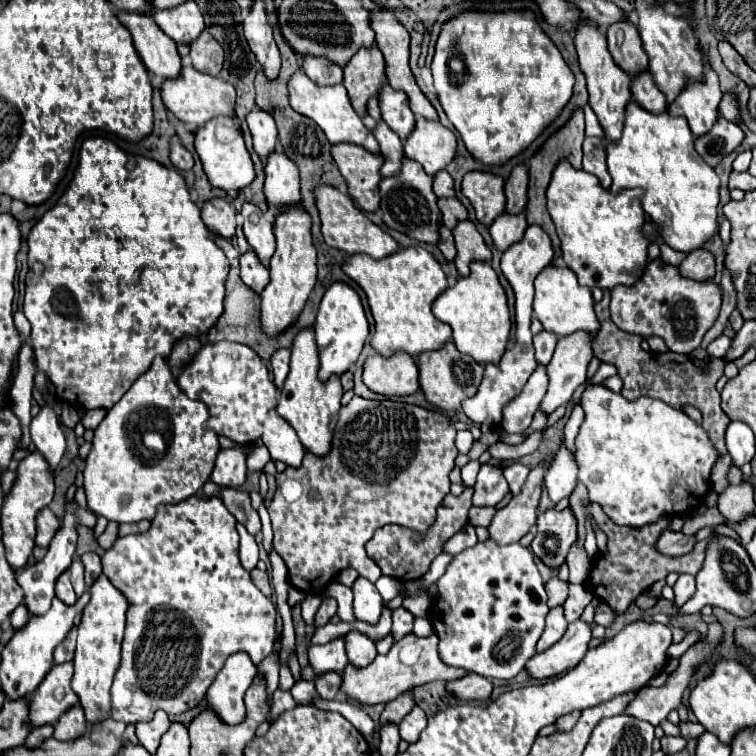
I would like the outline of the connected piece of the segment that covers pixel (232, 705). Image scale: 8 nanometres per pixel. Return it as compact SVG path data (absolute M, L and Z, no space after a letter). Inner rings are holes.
M234 653L224 663L222 671L216 675L208 689L208 705L216 711L220 719L236 725L244 719L244 693L256 675L256 665L248 653Z

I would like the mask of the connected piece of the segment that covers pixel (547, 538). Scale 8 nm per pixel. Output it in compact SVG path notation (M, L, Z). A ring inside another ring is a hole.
M556 507L538 515L538 533L532 541L532 551L552 569L558 569L576 541L576 515L570 507L558 511Z

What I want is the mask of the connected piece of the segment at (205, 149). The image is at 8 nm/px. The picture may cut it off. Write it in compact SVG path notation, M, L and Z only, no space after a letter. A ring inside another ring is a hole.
M216 117L216 119L208 121L206 125L202 125L200 129L196 129L194 135L196 135L194 147L200 155L200 161L204 165L204 171L208 175L208 181L212 183L212 187L220 187L224 191L230 191L230 189L238 191L254 181L256 171L254 171L252 157L244 145L242 131L238 129L238 125L232 119Z

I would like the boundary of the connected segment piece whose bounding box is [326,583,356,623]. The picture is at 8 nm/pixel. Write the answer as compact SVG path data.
M330 583L326 589L338 601L338 617L348 623L356 621L356 617L352 613L352 589L342 583Z

